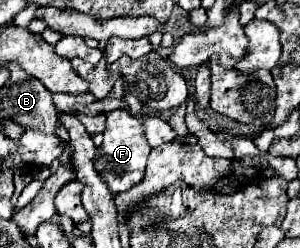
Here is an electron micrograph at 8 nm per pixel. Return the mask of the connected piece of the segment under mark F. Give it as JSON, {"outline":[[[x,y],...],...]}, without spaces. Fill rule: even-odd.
{"outline":[[[114,110],[106,118],[104,142],[96,150],[96,170],[104,176],[106,184],[110,186],[114,194],[126,192],[144,178],[146,160],[148,160],[150,150],[152,148],[148,146],[144,130],[142,130],[142,118],[132,116],[128,110]]]}

